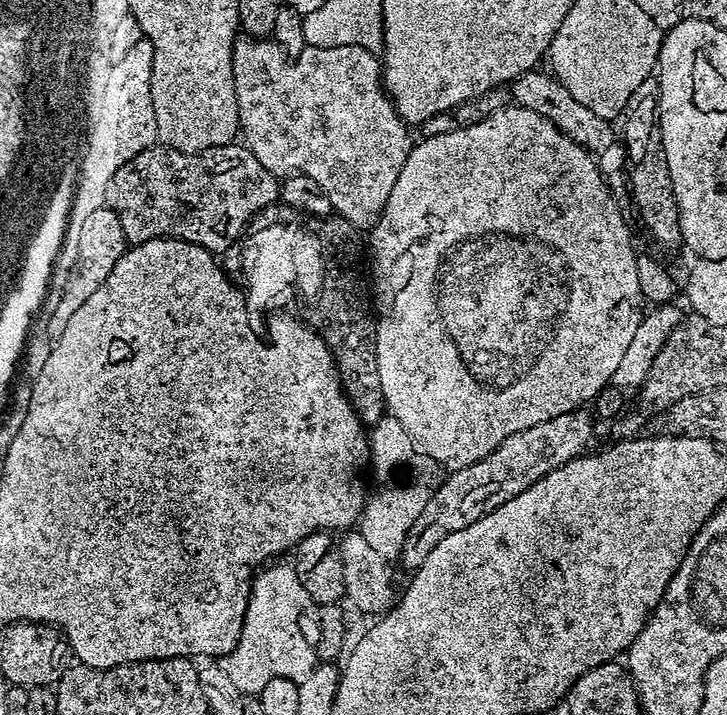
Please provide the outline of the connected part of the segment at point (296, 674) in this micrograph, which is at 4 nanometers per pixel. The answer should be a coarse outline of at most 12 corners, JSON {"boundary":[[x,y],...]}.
{"boundary":[[291,563],[257,571],[238,646],[223,661],[245,694],[303,682],[318,663]]}

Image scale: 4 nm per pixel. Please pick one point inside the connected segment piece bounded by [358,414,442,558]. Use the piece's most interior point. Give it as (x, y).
(409, 477)

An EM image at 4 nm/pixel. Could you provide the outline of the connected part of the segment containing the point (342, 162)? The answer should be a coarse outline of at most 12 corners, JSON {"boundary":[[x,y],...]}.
{"boundary":[[240,38],[243,143],[358,230],[414,143],[362,46]]}

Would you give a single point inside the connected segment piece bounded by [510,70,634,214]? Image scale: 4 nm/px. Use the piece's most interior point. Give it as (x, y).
(534, 90)

